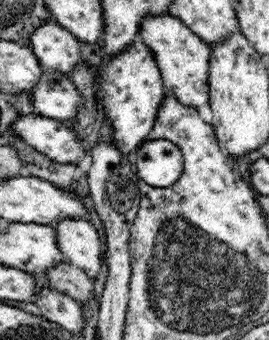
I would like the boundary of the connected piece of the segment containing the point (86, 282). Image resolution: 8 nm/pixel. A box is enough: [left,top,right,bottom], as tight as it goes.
[47,263,95,305]

